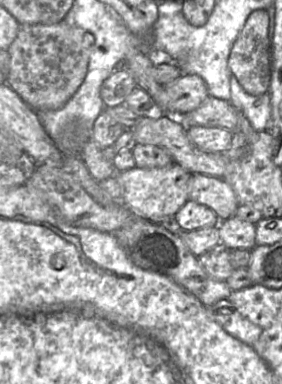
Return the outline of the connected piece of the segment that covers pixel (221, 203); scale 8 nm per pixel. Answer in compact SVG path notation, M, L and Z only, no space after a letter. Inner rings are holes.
M199 173L190 175L189 200L210 208L220 221L232 217L239 206L232 187L222 178Z

